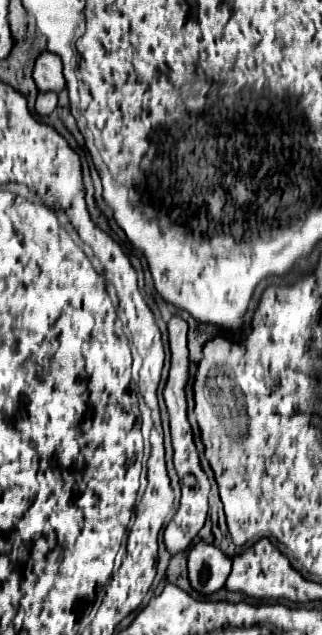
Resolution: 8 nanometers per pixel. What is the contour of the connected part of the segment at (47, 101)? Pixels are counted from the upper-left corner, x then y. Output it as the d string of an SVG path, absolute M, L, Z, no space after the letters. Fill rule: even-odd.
M40 93L36 99L36 113L38 115L50 115L56 109L58 103L58 95L56 93Z

